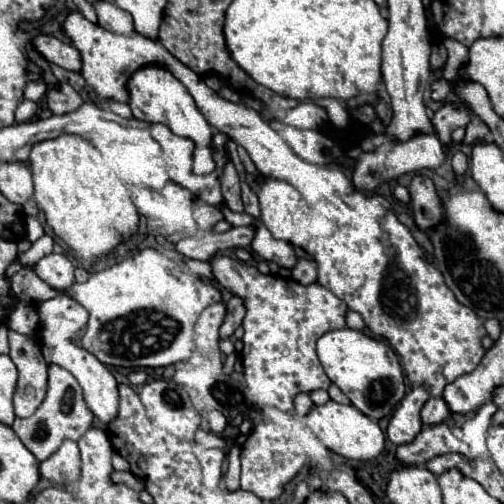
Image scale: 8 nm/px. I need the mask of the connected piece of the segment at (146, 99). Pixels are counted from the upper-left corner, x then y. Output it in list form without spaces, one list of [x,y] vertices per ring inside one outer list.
[[[146,64],[142,68],[138,68],[130,80],[128,80],[128,94],[130,94],[130,108],[132,114],[140,120],[148,120],[148,122],[162,122],[168,124],[170,130],[178,136],[186,136],[190,140],[194,140],[196,150],[194,150],[194,174],[208,174],[216,168],[216,164],[212,162],[210,156],[210,138],[212,138],[212,128],[206,122],[206,118],[202,116],[202,112],[198,110],[194,98],[190,96],[190,92],[186,90],[186,86],[166,68],[160,64]]]

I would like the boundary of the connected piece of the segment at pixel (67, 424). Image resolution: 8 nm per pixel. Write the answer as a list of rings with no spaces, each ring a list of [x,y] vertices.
[[[50,364],[48,366],[48,394],[44,402],[30,418],[22,418],[22,420],[16,418],[12,424],[12,430],[38,460],[44,460],[58,450],[62,440],[66,438],[78,440],[84,434],[84,430],[92,426],[92,420],[94,420],[94,414],[88,410],[82,396],[82,388],[76,382],[76,378],[62,366]]]

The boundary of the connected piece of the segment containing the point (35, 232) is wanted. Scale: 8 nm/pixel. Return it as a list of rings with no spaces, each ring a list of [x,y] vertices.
[[[26,218],[26,238],[28,238],[30,242],[34,242],[34,240],[38,240],[42,234],[44,234],[44,230],[42,230],[38,218]]]

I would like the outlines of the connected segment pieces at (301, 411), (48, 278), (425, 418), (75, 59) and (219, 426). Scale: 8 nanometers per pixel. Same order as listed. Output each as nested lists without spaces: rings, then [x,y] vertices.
[[[296,394],[296,398],[294,398],[294,412],[296,412],[298,416],[308,414],[308,410],[310,410],[312,406],[314,406],[314,404],[312,404],[312,400],[308,398],[308,394]]]
[[[46,254],[34,264],[34,272],[56,290],[66,290],[74,284],[74,266],[64,254]]]
[[[428,398],[428,402],[424,404],[422,412],[422,424],[424,426],[434,426],[434,424],[440,424],[444,422],[448,416],[450,416],[450,410],[448,410],[448,404],[442,400],[442,398]]]
[[[40,34],[32,40],[32,46],[36,48],[38,54],[42,54],[48,62],[52,64],[58,64],[66,70],[74,70],[78,72],[80,70],[80,54],[74,46],[66,44],[66,42],[60,42],[56,40],[54,36],[46,36],[46,34]]]
[[[212,410],[212,412],[208,414],[208,422],[210,422],[210,430],[212,430],[214,434],[224,432],[224,428],[226,428],[226,418],[224,418],[220,412],[216,412],[216,410]]]

